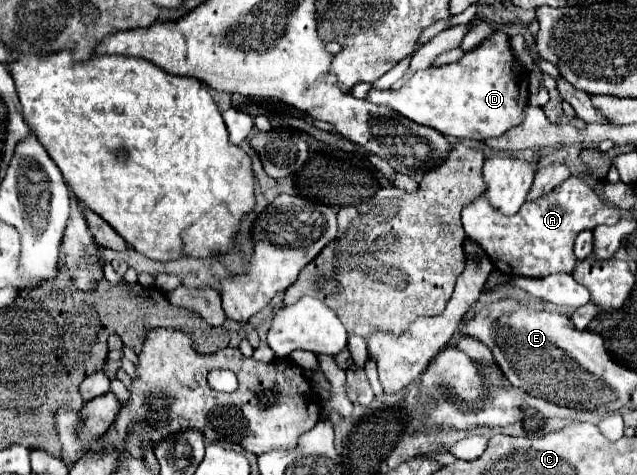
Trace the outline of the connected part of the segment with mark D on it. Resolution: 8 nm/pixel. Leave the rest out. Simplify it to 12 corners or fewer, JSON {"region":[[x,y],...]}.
{"region":[[497,32],[367,100],[445,136],[523,120],[527,70]]}

